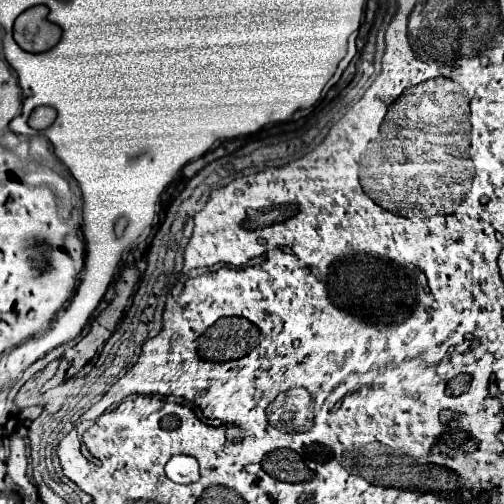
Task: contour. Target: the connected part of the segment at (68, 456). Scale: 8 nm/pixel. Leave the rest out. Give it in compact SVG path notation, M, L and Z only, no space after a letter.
M72 429L58 445L58 459L62 465L62 473L72 481L80 481L80 485L88 485L88 481L84 481L84 477L88 477L88 473L84 473L84 469L80 469L80 465L88 465L88 461L84 461L84 457L80 457L80 439L76 435L76 429Z

